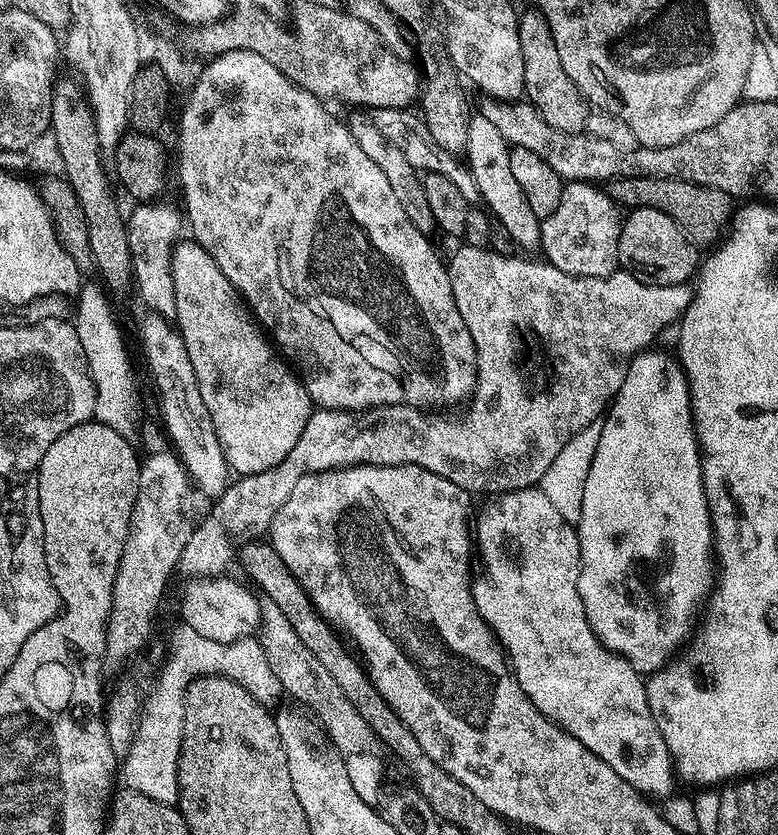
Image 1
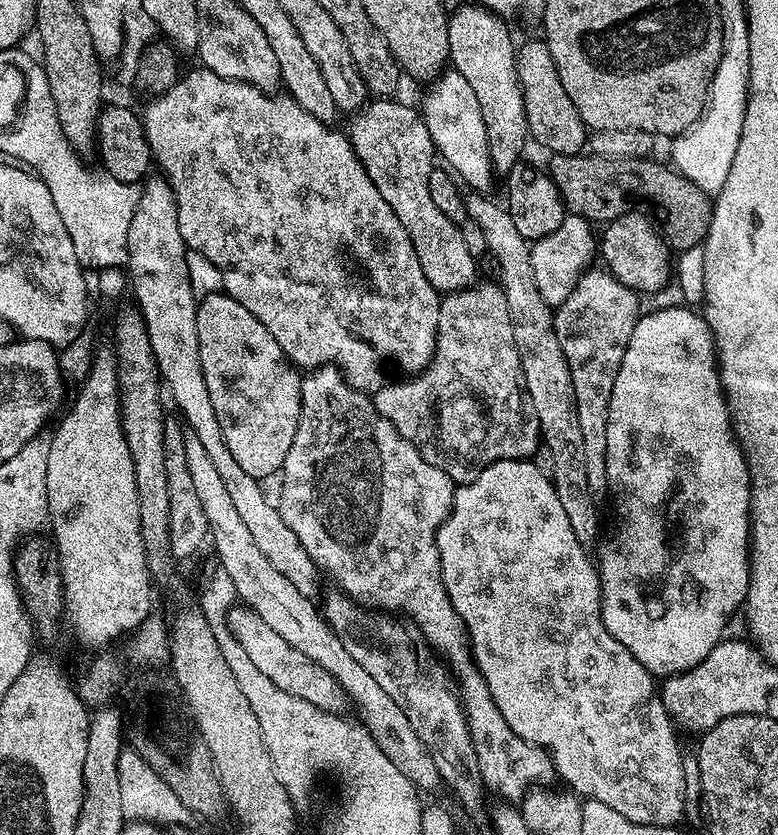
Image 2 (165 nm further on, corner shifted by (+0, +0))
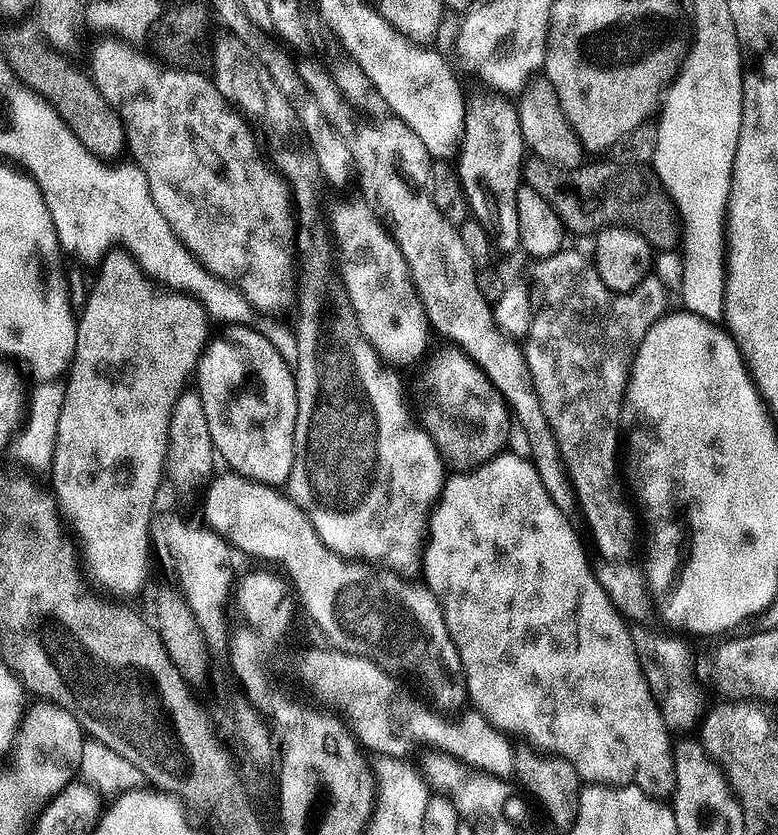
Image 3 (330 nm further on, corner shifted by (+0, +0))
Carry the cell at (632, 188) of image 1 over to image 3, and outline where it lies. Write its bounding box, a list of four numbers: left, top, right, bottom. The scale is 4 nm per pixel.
[522,156,682,252]

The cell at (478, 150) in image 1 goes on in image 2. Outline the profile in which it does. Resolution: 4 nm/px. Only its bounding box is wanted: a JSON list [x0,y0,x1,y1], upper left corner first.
[418,70,494,193]

